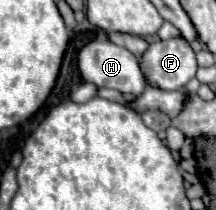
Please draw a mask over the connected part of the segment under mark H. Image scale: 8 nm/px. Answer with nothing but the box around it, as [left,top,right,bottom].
[78,40,148,98]

